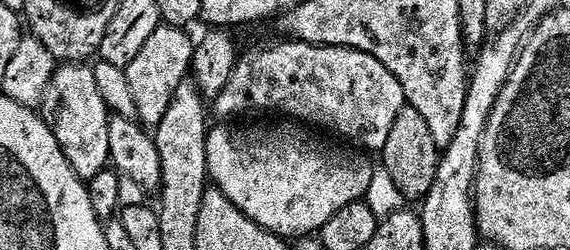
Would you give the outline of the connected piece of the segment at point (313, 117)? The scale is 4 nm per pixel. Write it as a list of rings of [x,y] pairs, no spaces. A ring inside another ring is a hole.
[[[282,42],[286,43],[274,43],[271,47],[262,47],[247,55],[245,52],[239,58],[232,77],[228,77],[228,85],[224,85],[217,99],[213,100],[213,114],[215,111],[222,119],[234,119],[245,111],[283,111],[299,124],[315,123],[318,127],[327,127],[374,153],[381,152],[396,124],[397,115],[407,106],[404,89],[394,74],[384,69],[376,57],[351,47],[317,47],[311,43]]]

